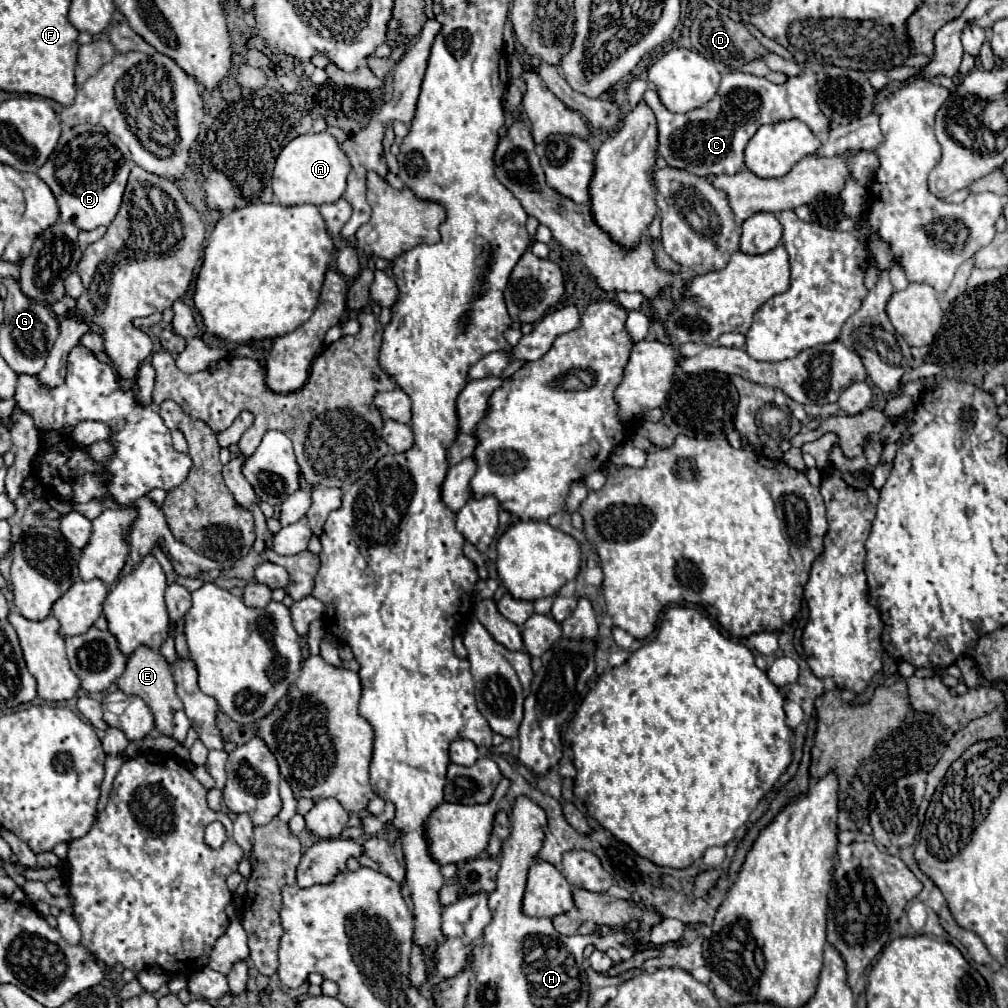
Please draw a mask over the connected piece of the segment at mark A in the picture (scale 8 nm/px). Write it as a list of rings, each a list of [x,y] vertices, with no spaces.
[[[306,133],[292,139],[278,155],[272,173],[274,199],[280,205],[324,205],[342,197],[348,177],[348,157],[340,153],[340,143],[328,133]]]

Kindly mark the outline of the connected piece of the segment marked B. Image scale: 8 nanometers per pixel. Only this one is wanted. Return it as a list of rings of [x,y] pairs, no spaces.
[[[76,125],[76,127],[70,127],[70,129],[62,131],[54,153],[36,171],[36,175],[54,193],[56,203],[58,203],[58,211],[60,211],[60,221],[72,223],[80,231],[92,231],[100,225],[110,225],[112,219],[116,217],[132,165],[134,165],[134,161],[130,159],[128,149],[124,145],[116,145],[112,141],[112,137],[106,133],[104,127],[100,127],[100,125]]]

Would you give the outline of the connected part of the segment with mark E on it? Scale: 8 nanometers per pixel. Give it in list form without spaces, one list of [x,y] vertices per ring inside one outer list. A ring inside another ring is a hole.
[[[136,649],[136,653],[126,663],[122,677],[118,679],[118,689],[128,695],[140,697],[154,715],[154,729],[160,735],[172,737],[172,719],[174,719],[174,713],[182,709],[182,705],[180,705],[180,697],[176,695],[176,683],[172,677],[172,669],[160,653],[152,649]]]

